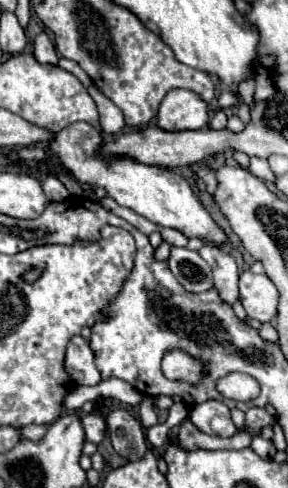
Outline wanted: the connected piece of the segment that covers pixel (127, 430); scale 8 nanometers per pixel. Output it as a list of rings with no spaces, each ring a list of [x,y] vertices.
[[[118,409],[108,413],[106,421],[108,421],[112,447],[120,457],[128,461],[140,461],[148,453],[142,425],[130,413]]]

